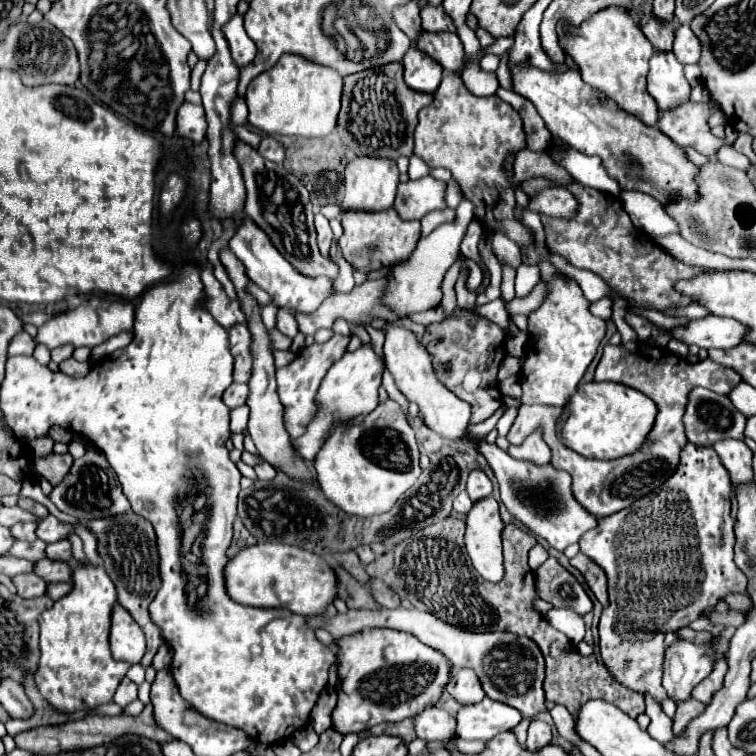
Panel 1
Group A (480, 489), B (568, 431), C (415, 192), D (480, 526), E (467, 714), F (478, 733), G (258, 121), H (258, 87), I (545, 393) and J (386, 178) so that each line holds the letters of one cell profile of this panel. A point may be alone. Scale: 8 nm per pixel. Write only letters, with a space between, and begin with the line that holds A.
A
B
C
D
E F
G H
I
J

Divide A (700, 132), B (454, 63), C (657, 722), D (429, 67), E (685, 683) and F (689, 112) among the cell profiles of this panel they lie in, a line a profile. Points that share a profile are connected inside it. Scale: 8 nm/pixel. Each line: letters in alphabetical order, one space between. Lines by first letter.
A F
B
C
D
E

